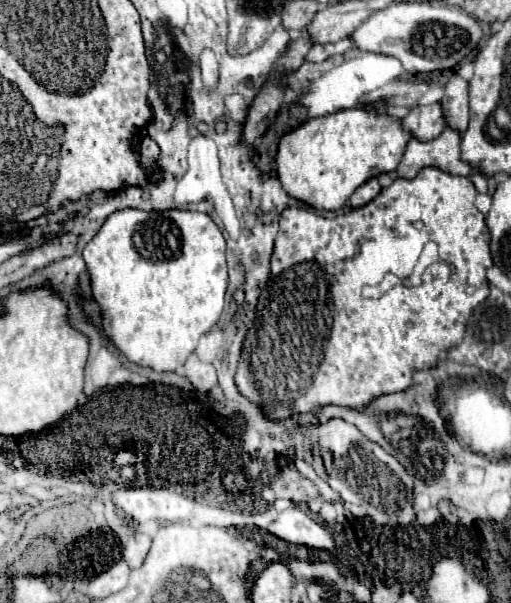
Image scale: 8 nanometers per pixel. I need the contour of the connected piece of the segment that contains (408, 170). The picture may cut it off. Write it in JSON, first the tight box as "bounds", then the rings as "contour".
{"bounds":[389,128,473,178],"contour":[[[445,128],[435,140],[429,142],[419,142],[411,140],[407,142],[407,150],[403,152],[403,158],[399,166],[389,172],[389,178],[415,178],[415,174],[427,166],[435,166],[447,174],[455,176],[469,176],[473,168],[459,158],[459,144],[461,144],[461,134]]]}

